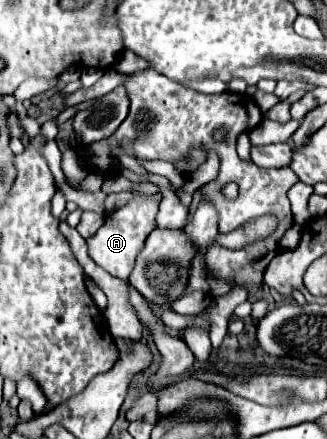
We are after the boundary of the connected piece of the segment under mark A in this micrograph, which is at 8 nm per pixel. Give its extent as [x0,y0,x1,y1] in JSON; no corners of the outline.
[87,194,157,280]

